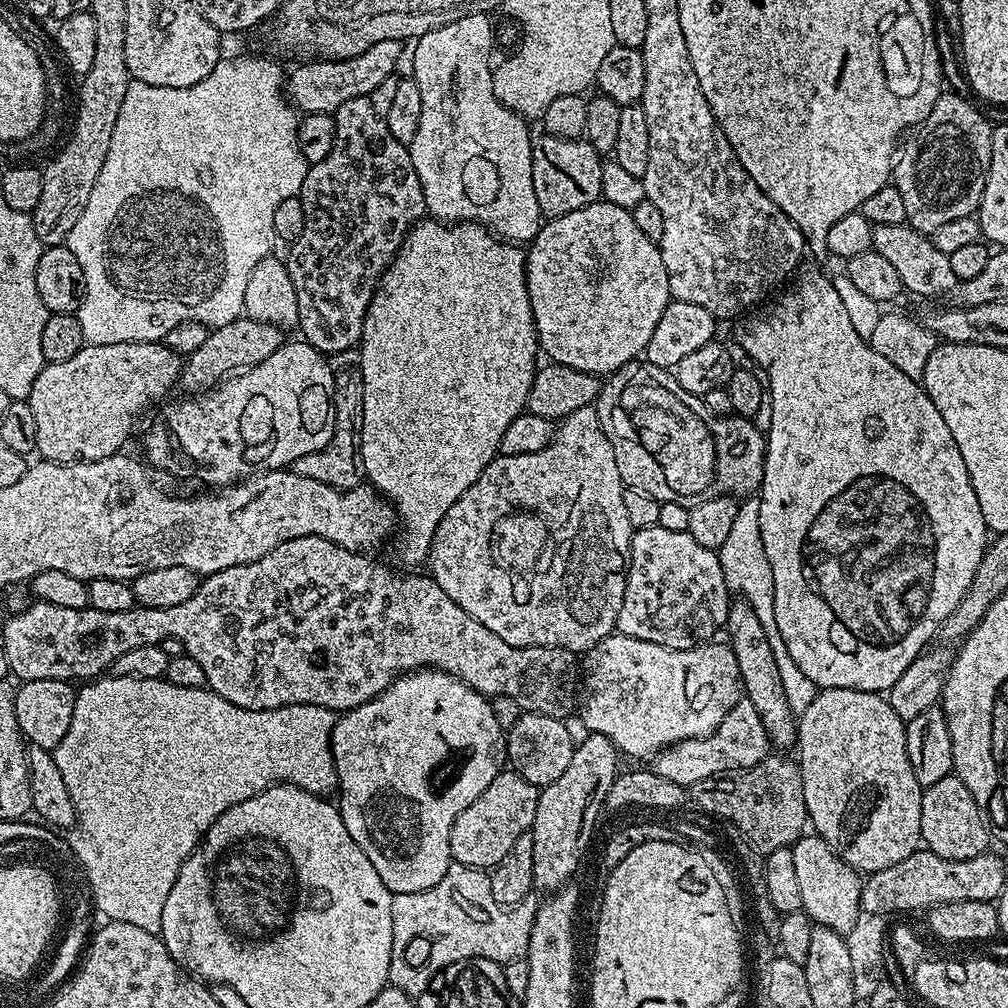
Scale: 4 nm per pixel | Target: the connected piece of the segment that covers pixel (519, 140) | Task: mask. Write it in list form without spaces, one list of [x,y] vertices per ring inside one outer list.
[[[487,15],[467,16],[458,18],[441,28],[435,28],[415,41],[416,49],[412,52],[411,79],[415,80],[418,90],[422,93],[422,118],[418,118],[418,134],[414,134],[414,142],[410,145],[414,170],[418,174],[418,182],[422,186],[424,195],[424,207],[427,215],[433,220],[441,222],[471,222],[483,224],[490,232],[494,233],[506,242],[531,242],[540,232],[542,217],[538,210],[538,198],[536,197],[536,173],[534,171],[534,140],[528,137],[528,128],[525,117],[512,112],[500,104],[494,94],[492,85],[493,65],[488,65],[488,59],[492,56],[492,24]]]

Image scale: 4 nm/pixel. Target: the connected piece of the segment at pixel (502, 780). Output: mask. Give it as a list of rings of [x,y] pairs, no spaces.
[[[505,770],[458,814],[454,826],[450,830],[450,854],[453,861],[471,868],[491,870],[496,867],[506,854],[510,854],[510,846],[531,829],[534,822],[534,810],[538,810],[540,789],[535,784],[526,782],[515,770]]]

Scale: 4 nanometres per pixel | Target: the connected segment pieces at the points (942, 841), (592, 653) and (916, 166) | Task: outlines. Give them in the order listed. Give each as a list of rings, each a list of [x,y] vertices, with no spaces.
[[[953,774],[924,789],[920,839],[927,851],[938,854],[938,858],[974,858],[989,851],[988,836],[990,840],[990,825],[978,802],[974,802],[974,794],[966,790],[966,782]]]
[[[619,634],[607,636],[602,642],[598,642],[593,646],[586,654],[588,665],[585,663],[582,668],[584,709],[580,708],[578,715],[586,722],[589,732],[597,732],[606,738],[610,738],[614,742],[616,749],[623,753],[623,755],[625,752],[628,756],[645,756],[645,758],[651,758],[656,753],[662,751],[663,748],[669,748],[671,744],[677,744],[683,740],[698,738],[699,736],[708,736],[720,725],[722,718],[726,718],[728,711],[742,699],[742,685],[740,675],[738,674],[738,658],[734,658],[732,649],[727,643],[716,643],[705,642],[703,644],[696,644],[686,650],[670,650],[666,646],[654,646],[654,642],[642,642],[638,638],[630,638],[629,636],[621,636]]]
[[[951,90],[941,91],[938,102],[934,102],[934,110],[930,110],[927,118],[911,133],[912,141],[905,148],[903,145],[895,157],[890,180],[896,185],[898,194],[902,194],[908,227],[916,228],[919,232],[930,234],[946,222],[971,216],[982,202],[982,190],[986,190],[986,178],[990,170],[993,125],[988,124],[987,118],[968,98]]]

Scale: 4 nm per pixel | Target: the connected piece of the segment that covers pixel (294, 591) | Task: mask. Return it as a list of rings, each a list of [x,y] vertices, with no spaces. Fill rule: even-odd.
[[[303,536],[282,542],[270,554],[258,558],[258,562],[250,562],[242,566],[230,566],[221,572],[215,572],[212,576],[203,577],[200,585],[196,587],[196,592],[186,602],[181,602],[179,606],[166,606],[165,608],[142,608],[134,607],[130,610],[118,610],[117,612],[107,612],[106,610],[94,610],[92,607],[86,607],[82,610],[66,610],[66,606],[54,606],[43,602],[32,602],[24,612],[18,612],[9,615],[8,621],[4,624],[4,640],[2,646],[6,650],[6,659],[10,662],[10,673],[13,677],[17,676],[17,681],[26,680],[66,680],[69,682],[80,680],[79,682],[88,682],[101,674],[107,673],[111,669],[112,663],[122,654],[127,654],[130,650],[138,650],[138,646],[154,646],[155,644],[163,645],[164,640],[173,636],[181,644],[183,651],[194,662],[202,666],[206,673],[206,685],[213,692],[217,692],[226,702],[234,702],[234,706],[245,708],[246,710],[274,710],[282,706],[294,706],[295,704],[313,704],[323,708],[331,708],[337,714],[343,714],[350,708],[362,706],[367,700],[375,700],[377,696],[383,694],[390,685],[398,679],[399,676],[407,676],[409,672],[419,672],[421,670],[435,670],[437,672],[449,672],[457,680],[462,681],[466,686],[470,686],[475,692],[482,693],[489,698],[496,695],[513,697],[518,702],[520,709],[525,712],[544,713],[547,717],[555,720],[565,720],[573,715],[576,705],[574,706],[574,694],[578,692],[580,682],[580,660],[579,655],[564,647],[514,647],[509,643],[503,642],[498,634],[493,634],[486,626],[478,622],[478,618],[470,618],[438,582],[434,582],[431,575],[412,576],[416,574],[405,574],[403,571],[391,572],[384,564],[375,564],[372,560],[367,560],[367,555],[359,552],[351,552],[334,542],[326,542],[326,538],[317,536]]]

